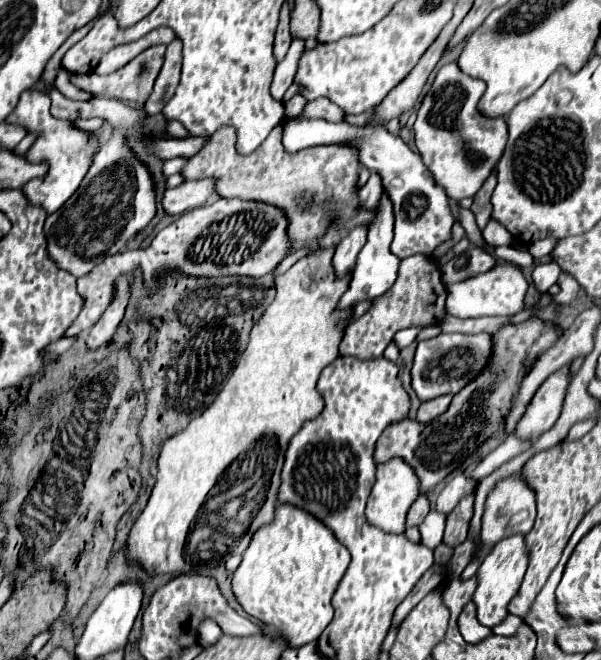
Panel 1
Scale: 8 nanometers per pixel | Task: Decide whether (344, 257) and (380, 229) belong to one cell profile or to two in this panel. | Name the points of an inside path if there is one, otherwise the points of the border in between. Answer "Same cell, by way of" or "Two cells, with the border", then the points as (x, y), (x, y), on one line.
Two cells, with the border (351, 272), (353, 268), (356, 266), (358, 253), (360, 253), (362, 247), (364, 247), (364, 245), (366, 244), (367, 232), (369, 229), (368, 225)

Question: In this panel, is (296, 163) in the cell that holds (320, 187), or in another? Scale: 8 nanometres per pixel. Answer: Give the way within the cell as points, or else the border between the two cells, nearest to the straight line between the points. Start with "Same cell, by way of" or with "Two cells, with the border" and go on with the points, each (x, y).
Same cell, by way of (310, 172)

